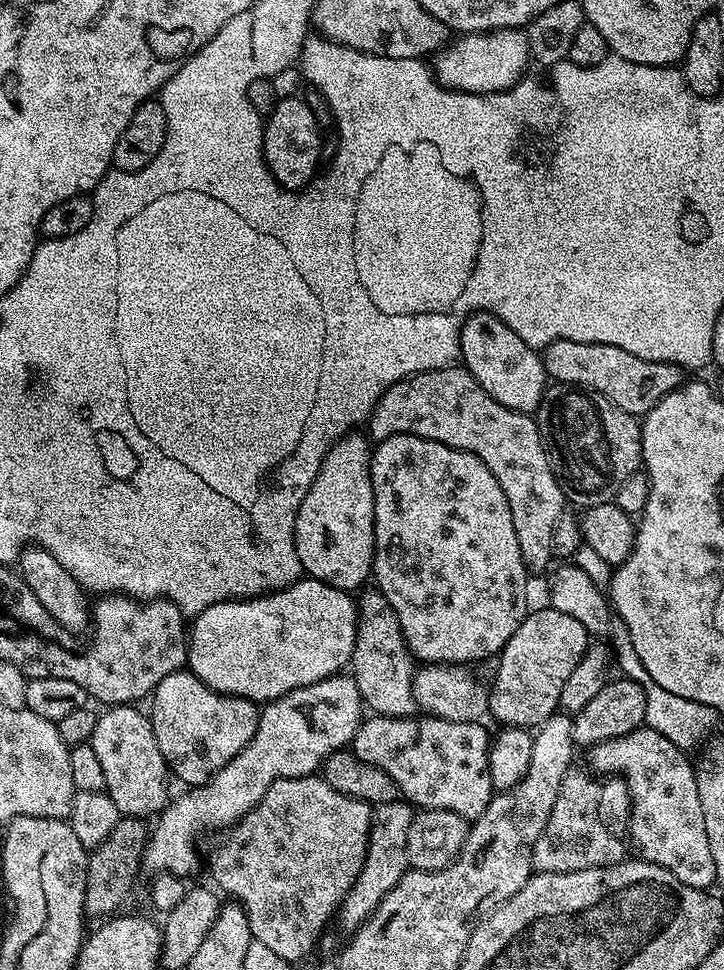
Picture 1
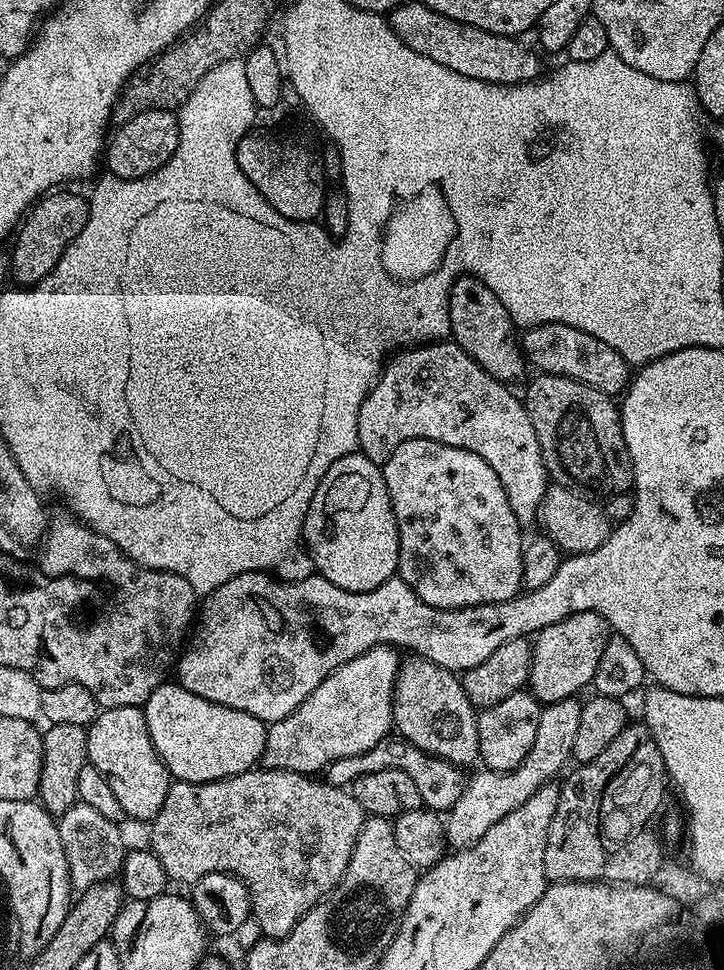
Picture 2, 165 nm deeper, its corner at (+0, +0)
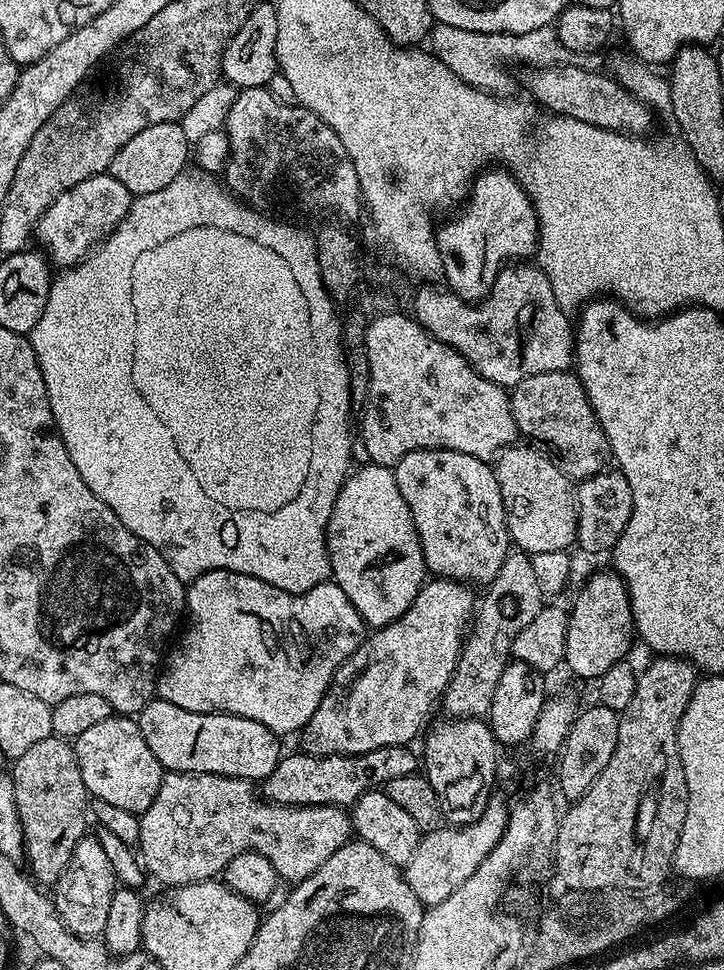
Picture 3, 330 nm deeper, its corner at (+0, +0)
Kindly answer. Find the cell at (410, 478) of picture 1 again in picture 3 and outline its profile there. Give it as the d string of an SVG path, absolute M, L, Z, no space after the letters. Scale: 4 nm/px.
M423 448L406 454L394 471L418 530L425 569L436 578L487 586L510 551L502 490L493 465L454 450Z

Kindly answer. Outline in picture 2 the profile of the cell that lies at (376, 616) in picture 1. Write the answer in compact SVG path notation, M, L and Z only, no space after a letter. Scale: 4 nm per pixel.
M415 654L401 663L392 695L392 722L395 731L418 750L451 764L475 765L480 758L477 715L457 673Z

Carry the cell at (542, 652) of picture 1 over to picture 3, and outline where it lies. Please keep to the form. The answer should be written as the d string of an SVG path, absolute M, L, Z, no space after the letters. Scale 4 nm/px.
M615 571L596 572L592 580L584 584L584 589L576 596L568 612L566 630L566 650L564 664L576 676L584 680L599 681L610 666L625 659L632 648L636 636L636 623L632 617L632 603L628 597L628 587Z

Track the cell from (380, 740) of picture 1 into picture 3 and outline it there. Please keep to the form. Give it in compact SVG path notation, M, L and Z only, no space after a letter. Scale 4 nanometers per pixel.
M399 744L357 756L310 756L303 750L296 750L293 756L281 755L272 773L262 781L262 796L274 804L351 806L362 794L383 789L390 778L402 778L416 772L418 756L412 750Z

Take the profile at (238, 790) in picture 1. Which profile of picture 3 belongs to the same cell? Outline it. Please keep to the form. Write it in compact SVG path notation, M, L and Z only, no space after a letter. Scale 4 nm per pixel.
M429 579L398 620L375 629L360 649L336 669L322 702L318 702L318 710L299 733L299 747L310 756L357 756L395 744L411 745L411 740L425 731L432 703L443 697L456 669L466 629L474 616L472 592L469 585L458 580Z

